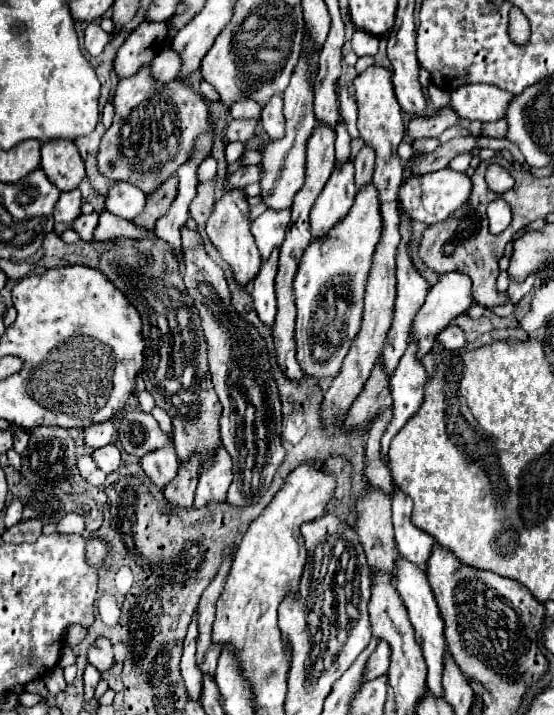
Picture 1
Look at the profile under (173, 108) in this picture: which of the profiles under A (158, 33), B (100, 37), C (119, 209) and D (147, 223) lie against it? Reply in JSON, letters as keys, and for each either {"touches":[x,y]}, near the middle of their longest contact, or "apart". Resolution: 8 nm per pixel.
{"A":{"touches":[134,72]},"B":"apart","C":{"touches":[133,185]},"D":{"touches":[161,184]}}

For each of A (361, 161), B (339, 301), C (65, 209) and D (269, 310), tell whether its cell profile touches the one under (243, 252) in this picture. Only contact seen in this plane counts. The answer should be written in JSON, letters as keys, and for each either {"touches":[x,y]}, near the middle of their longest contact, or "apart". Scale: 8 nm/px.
{"A":"apart","B":"apart","C":"apart","D":{"touches":[256,273]}}

